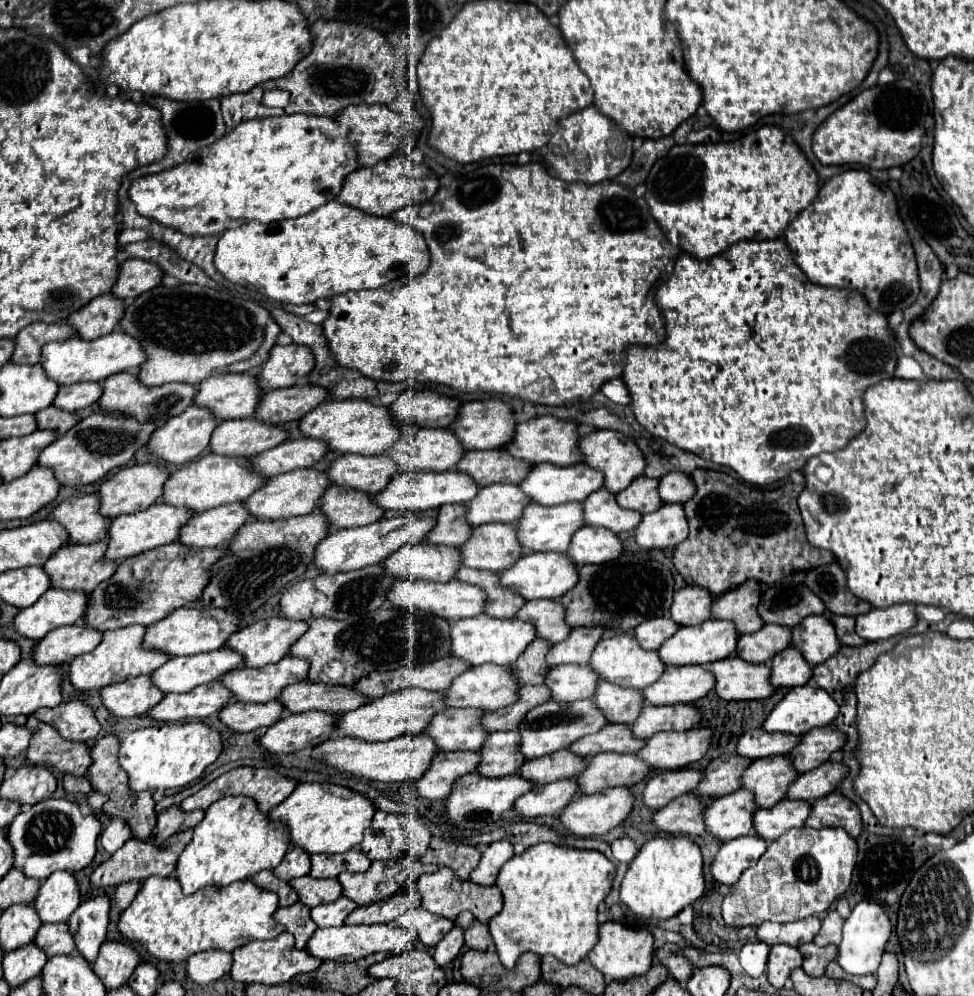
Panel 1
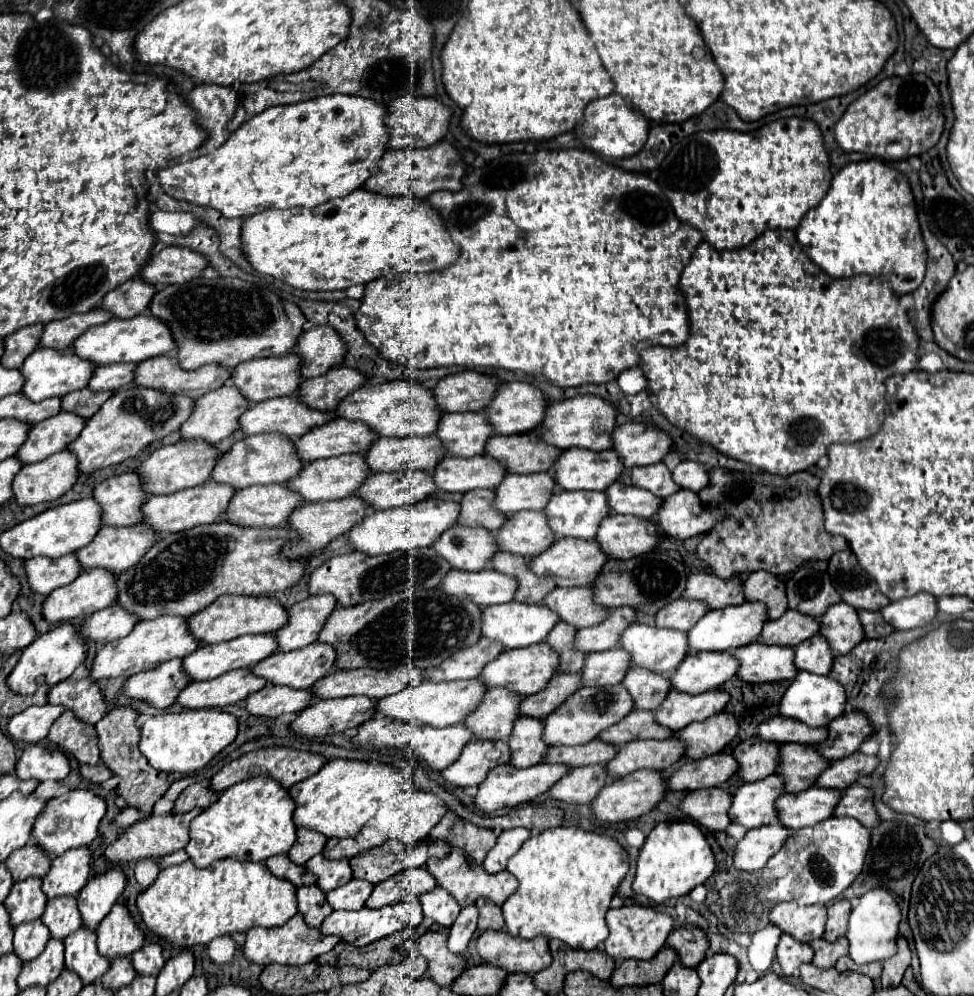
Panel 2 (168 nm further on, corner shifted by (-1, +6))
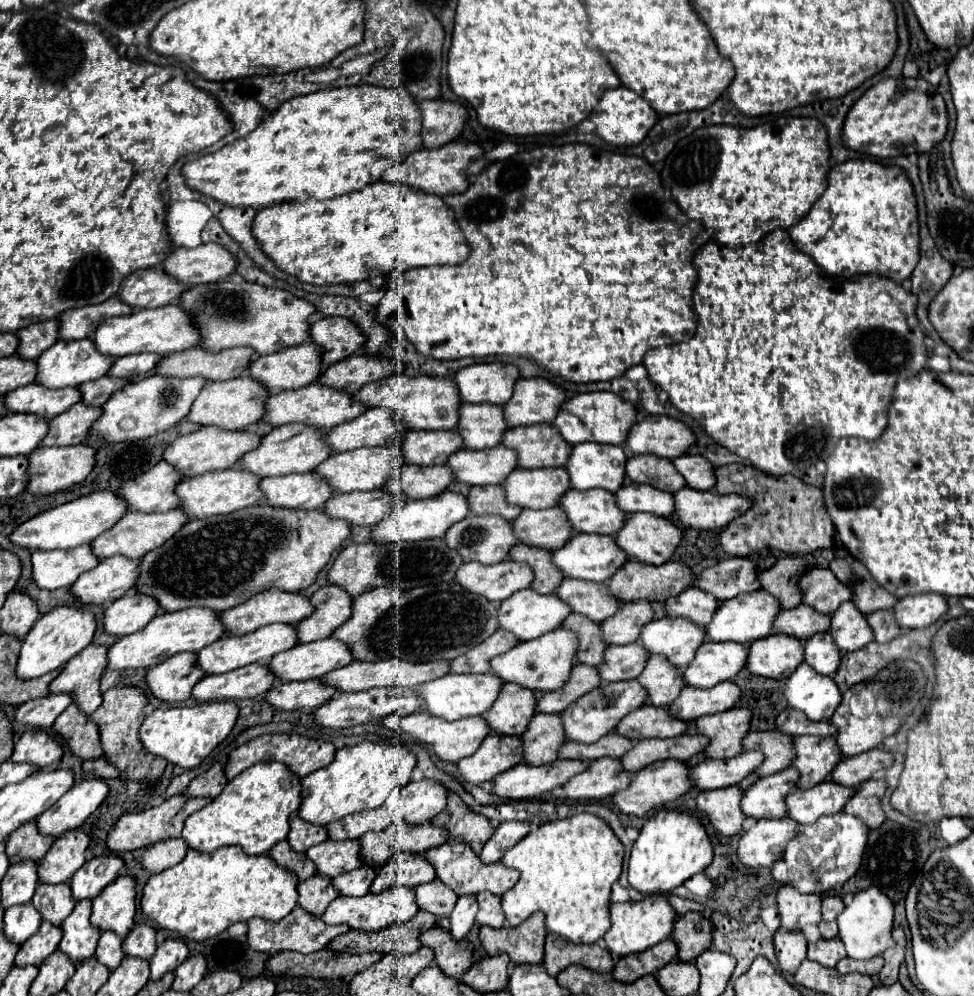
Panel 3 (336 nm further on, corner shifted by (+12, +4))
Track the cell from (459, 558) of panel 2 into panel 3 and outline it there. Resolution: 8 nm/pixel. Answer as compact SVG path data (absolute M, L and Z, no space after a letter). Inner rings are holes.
M470 513L466 519L452 525L452 529L446 533L446 543L452 549L458 549L464 555L464 561L478 561L484 565L500 563L508 557L510 549L518 545L518 537L514 535L512 521L502 519L500 515L474 515Z

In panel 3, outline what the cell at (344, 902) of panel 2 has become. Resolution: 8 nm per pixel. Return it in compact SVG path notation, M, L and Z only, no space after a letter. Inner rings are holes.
M362 865L358 869L354 869L354 871L338 875L332 881L334 881L334 887L338 889L340 895L360 897L360 895L366 895L370 891L370 885L372 885L374 877L376 877L376 867Z

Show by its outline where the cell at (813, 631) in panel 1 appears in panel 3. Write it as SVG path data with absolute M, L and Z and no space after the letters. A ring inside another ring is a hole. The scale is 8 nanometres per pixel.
M846 601L832 613L830 633L840 647L840 651L856 651L874 641L872 627L866 621L866 615L860 613L852 601Z

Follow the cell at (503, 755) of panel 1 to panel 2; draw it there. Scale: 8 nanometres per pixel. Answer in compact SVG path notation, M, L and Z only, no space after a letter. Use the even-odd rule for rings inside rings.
M519 717L509 737L509 749L511 749L509 765L517 769L541 763L541 757L545 755L547 749L547 745L541 741L541 721L533 717Z

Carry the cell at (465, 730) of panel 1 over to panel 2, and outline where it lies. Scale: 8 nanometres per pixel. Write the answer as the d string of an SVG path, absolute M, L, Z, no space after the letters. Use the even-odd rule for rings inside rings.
M487 689L481 703L465 717L463 725L475 739L507 741L509 729L513 729L513 717L519 717L517 701L521 701L521 697L505 693L505 689Z

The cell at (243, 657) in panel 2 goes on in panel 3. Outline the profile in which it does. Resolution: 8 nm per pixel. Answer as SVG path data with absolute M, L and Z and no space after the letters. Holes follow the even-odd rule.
M272 623L272 625L264 625L260 629L256 629L254 633L248 635L240 635L240 637L232 637L232 635L224 635L222 639L214 641L212 645L204 647L202 651L198 651L198 665L204 669L206 675L214 675L214 673L226 673L250 663L264 663L270 661L276 653L288 651L298 643L298 635L296 635L296 625L290 623Z

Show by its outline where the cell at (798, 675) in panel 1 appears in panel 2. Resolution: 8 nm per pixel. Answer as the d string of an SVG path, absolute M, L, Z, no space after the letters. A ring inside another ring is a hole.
M813 635L795 647L795 667L797 671L809 671L815 675L827 675L833 663L833 653L825 639Z

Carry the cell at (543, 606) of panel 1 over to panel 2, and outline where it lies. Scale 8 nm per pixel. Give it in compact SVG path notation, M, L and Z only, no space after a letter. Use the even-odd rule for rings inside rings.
M557 587L545 595L541 605L549 607L561 621L575 629L597 625L597 621L609 613L607 609L597 609L597 605L593 605L593 593L589 593L589 587Z

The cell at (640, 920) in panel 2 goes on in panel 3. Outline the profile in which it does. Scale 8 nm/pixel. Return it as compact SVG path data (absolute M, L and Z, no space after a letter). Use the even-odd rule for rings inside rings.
M650 895L642 901L628 901L628 903L612 903L610 905L610 915L612 915L612 927L604 935L606 947L612 951L614 957L622 957L628 953L640 953L664 939L670 937L676 911L668 903L664 895Z

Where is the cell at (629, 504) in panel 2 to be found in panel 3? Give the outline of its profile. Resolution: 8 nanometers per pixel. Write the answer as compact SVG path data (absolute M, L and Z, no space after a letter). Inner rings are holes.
M624 485L616 491L616 499L622 511L626 513L654 513L662 517L670 517L676 511L674 495L668 491L660 491L652 485Z

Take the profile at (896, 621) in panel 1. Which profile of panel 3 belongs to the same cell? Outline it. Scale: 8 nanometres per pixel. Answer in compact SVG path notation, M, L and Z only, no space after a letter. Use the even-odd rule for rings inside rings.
M920 593L904 597L896 607L896 619L904 629L920 629L936 623L948 611L946 597L940 593Z

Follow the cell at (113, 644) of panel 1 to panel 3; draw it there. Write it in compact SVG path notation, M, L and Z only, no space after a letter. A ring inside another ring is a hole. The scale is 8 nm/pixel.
M182 609L174 613L164 613L164 615L158 615L158 619L152 619L148 627L118 639L108 651L108 667L110 669L154 667L164 659L182 651L198 653L202 647L214 643L224 633L226 633L226 627L220 623L220 613L212 609Z

